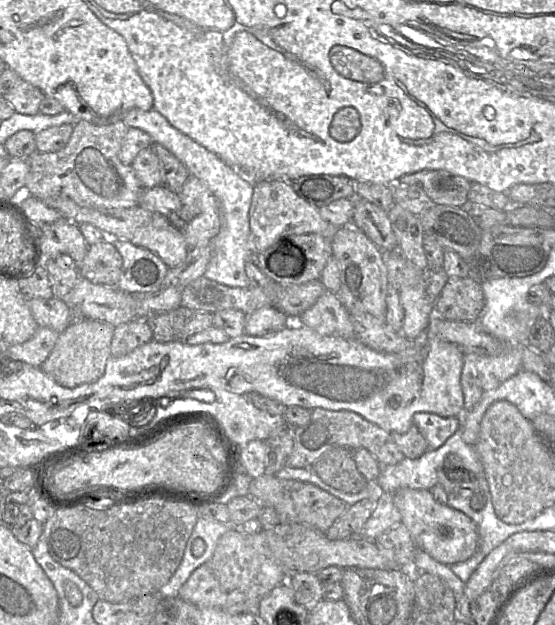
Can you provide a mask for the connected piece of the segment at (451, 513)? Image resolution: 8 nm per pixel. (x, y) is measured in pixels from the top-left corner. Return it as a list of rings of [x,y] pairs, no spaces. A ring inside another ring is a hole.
[[[403,489],[394,493],[394,503],[401,514],[401,523],[410,532],[418,550],[426,552],[436,561],[451,566],[468,560],[477,550],[478,528],[461,511],[437,502],[428,489]]]

